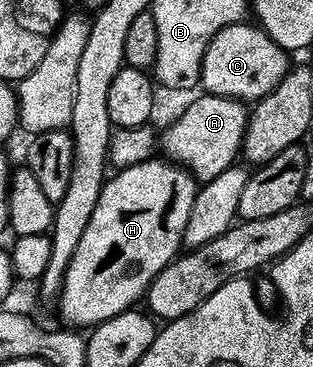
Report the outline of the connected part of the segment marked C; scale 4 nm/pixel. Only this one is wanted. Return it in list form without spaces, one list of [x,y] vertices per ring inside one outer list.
[[[241,23],[220,29],[205,49],[201,63],[201,86],[214,97],[234,97],[255,103],[265,97],[290,71],[290,53],[280,47],[259,24]]]

